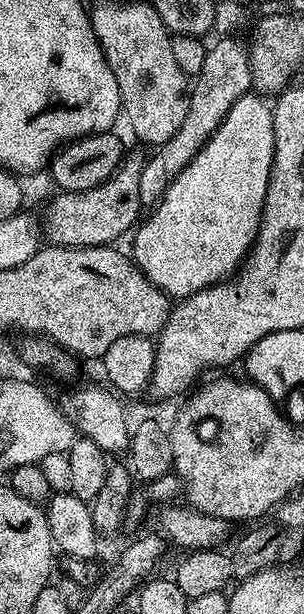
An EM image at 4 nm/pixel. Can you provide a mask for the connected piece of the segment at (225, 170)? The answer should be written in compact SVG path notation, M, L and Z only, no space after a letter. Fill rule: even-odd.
M263 95L238 98L214 134L194 154L194 158L174 179L159 204L139 221L131 237L130 255L136 265L169 296L183 298L203 288L227 280L244 263L260 229L266 190L274 162L274 122L272 108Z

